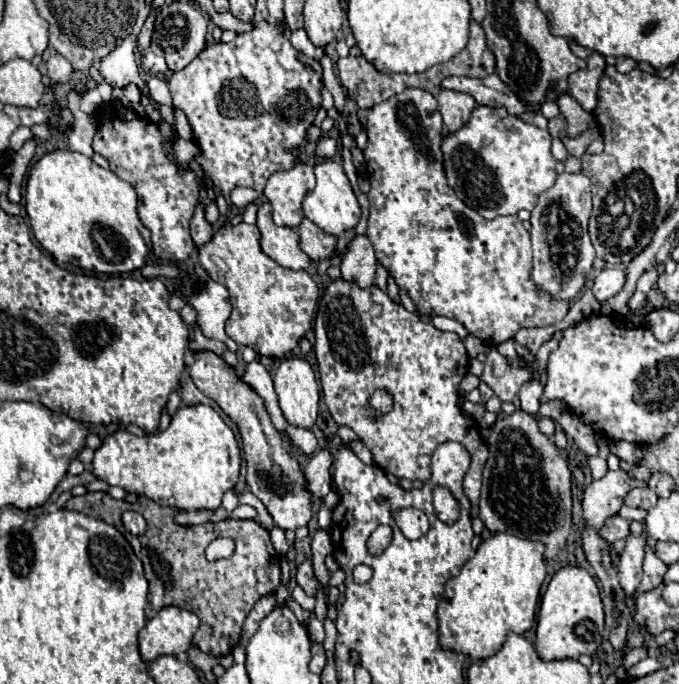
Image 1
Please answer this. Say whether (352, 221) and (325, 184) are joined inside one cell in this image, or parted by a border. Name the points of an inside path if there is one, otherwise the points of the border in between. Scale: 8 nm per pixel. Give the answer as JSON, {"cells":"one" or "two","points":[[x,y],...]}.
{"cells":"one","points":[[341,203]]}

